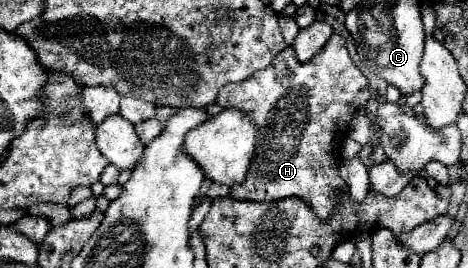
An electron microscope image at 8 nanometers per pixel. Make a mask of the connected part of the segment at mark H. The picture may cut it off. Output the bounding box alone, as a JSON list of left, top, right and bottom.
[216,33,368,221]

